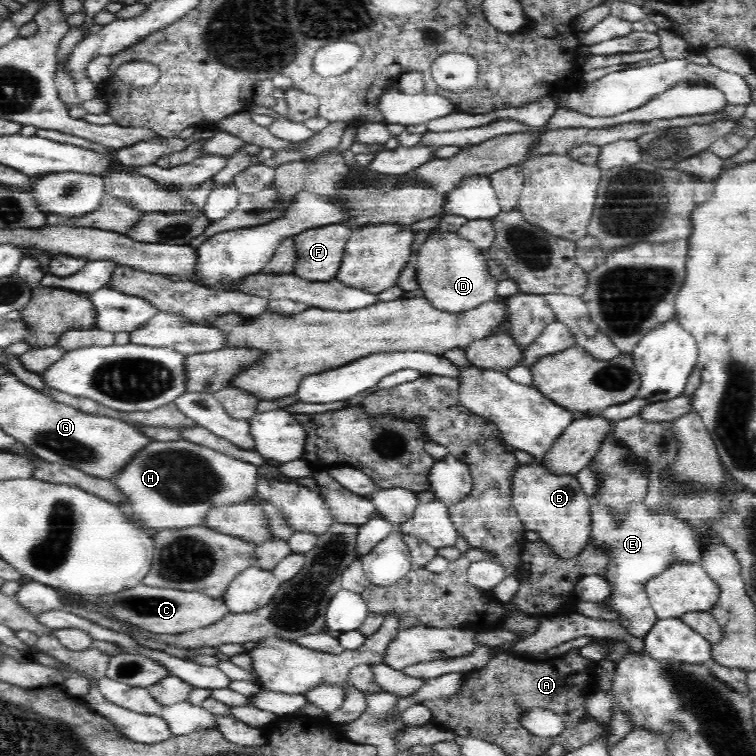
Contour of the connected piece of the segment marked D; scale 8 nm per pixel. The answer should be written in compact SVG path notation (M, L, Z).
M434 231L413 257L421 297L444 312L464 312L493 302L497 282L488 270L484 249L456 233Z

